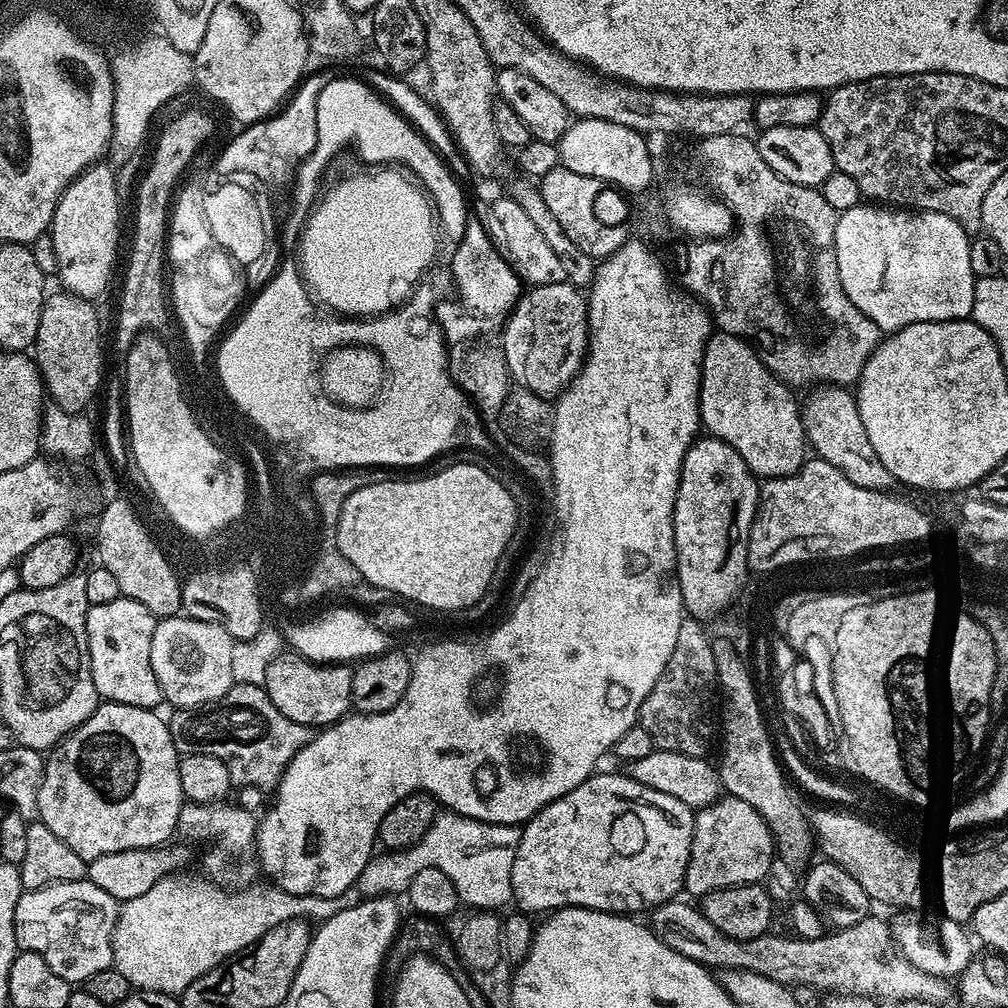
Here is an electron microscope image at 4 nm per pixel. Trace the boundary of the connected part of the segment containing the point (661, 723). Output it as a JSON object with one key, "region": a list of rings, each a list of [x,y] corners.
{"region":[[[688,618],[678,630],[676,653],[665,666],[654,690],[642,702],[638,724],[650,734],[657,749],[678,754],[707,757],[708,707],[712,696],[708,691],[717,683],[716,668],[710,651],[710,637],[697,621]]]}

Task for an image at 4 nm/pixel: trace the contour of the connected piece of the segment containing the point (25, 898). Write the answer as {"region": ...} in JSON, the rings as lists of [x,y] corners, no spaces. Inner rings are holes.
{"region":[[[89,879],[70,883],[51,884],[48,887],[23,891],[15,907],[15,936],[17,945],[38,953],[54,974],[71,984],[84,980],[113,965],[112,934],[119,916],[119,903],[108,892],[98,888]]]}

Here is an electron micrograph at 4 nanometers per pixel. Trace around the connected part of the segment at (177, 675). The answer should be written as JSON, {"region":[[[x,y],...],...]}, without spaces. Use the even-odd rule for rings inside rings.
{"region":[[[177,614],[157,619],[154,638],[150,642],[150,666],[158,678],[160,695],[172,703],[173,709],[196,708],[199,704],[214,702],[226,694],[233,686],[230,660],[234,639],[223,623],[215,624],[212,620],[195,620],[192,614]]]}

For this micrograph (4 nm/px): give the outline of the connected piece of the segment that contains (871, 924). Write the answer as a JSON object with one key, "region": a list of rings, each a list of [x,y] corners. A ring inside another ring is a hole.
{"region":[[[677,898],[651,909],[650,927],[666,946],[709,970],[746,970],[779,984],[813,984],[824,994],[863,996],[880,1002],[921,1000],[929,1006],[936,1006],[946,1003],[951,996],[953,999],[953,985],[951,988],[948,985],[951,983],[943,976],[935,976],[912,965],[893,943],[889,925],[884,925],[871,914],[852,922],[848,928],[829,931],[813,940],[773,934],[739,940],[722,934],[722,930],[718,930],[697,905],[695,908],[687,902],[692,903]]]}

